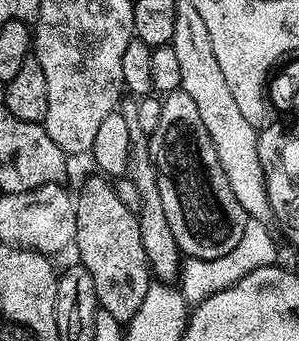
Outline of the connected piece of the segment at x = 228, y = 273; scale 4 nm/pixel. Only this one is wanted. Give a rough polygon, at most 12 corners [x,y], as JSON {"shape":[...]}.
{"shape":[[249,218],[226,257],[183,260],[178,294],[202,305],[277,262],[269,224]]}

